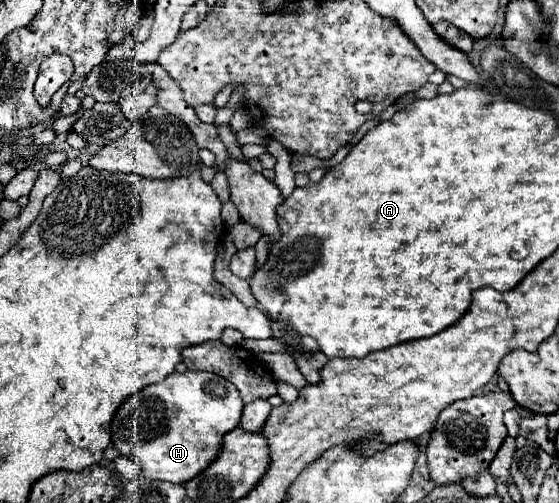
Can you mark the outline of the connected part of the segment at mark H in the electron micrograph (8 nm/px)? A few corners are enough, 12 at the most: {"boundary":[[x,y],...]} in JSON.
{"boundary":[[171,373],[119,407],[111,443],[185,483],[239,425],[231,381]]}

